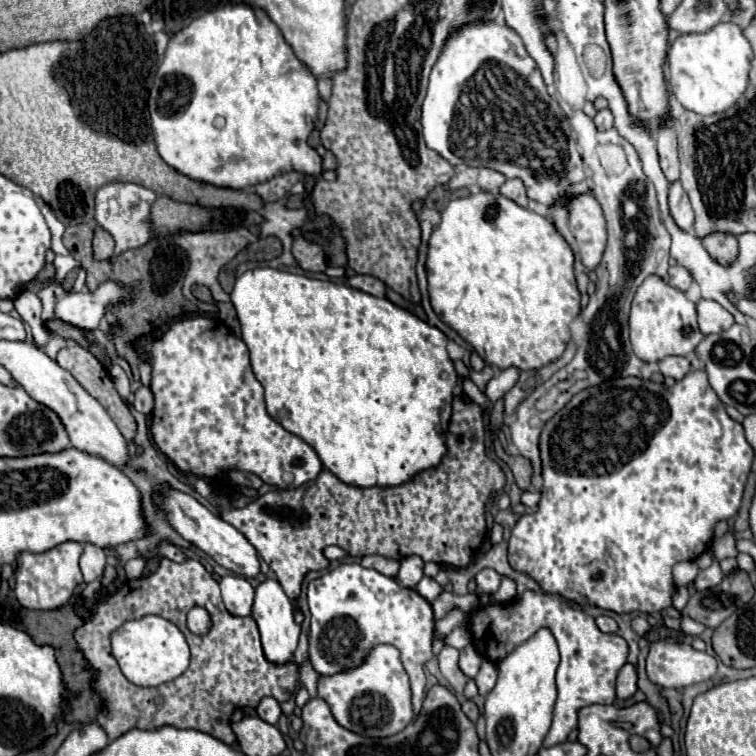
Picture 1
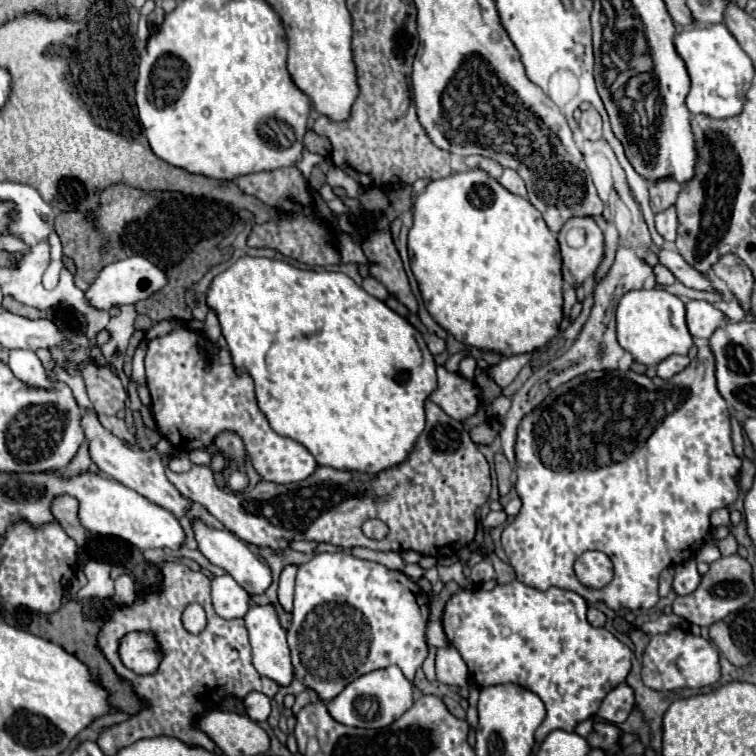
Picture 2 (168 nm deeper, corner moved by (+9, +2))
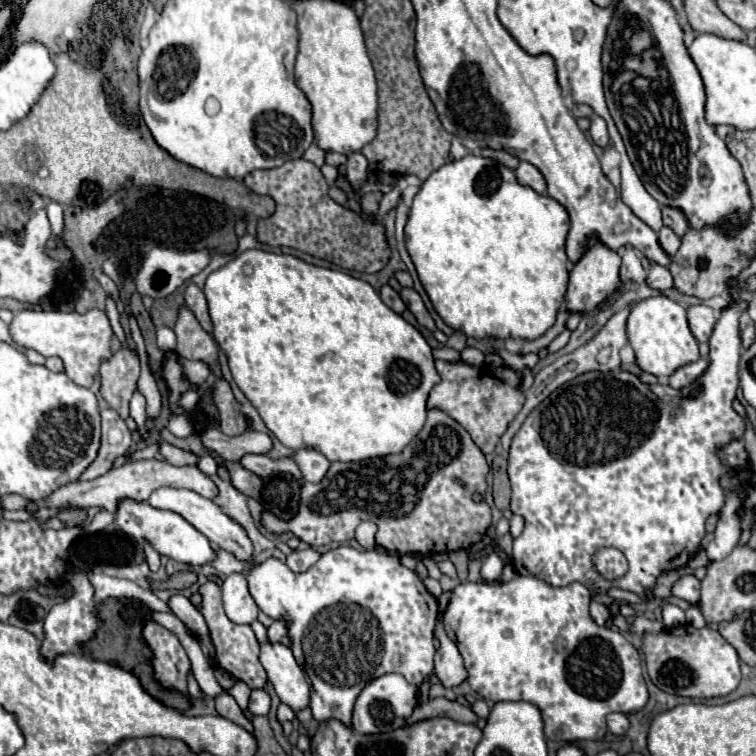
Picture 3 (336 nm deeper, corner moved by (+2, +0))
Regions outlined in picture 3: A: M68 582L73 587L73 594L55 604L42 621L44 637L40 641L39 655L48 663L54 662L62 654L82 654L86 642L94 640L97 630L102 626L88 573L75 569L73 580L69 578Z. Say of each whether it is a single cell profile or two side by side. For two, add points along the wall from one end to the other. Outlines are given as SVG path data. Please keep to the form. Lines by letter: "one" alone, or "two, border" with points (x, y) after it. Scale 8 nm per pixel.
A: one

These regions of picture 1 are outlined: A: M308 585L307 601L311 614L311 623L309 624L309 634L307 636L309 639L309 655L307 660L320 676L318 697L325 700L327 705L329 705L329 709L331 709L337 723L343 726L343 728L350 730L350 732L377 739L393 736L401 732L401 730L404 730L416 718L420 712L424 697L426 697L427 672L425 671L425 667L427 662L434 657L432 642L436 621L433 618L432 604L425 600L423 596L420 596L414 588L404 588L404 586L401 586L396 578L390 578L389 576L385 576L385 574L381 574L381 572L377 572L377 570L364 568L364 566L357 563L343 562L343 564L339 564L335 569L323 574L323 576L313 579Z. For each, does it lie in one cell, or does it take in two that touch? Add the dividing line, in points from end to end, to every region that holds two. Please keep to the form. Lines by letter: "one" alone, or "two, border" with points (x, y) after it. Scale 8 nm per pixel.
A: two, border (320, 677), (356, 667), (376, 645), (392, 645), (398, 651), (409, 678), (415, 717)

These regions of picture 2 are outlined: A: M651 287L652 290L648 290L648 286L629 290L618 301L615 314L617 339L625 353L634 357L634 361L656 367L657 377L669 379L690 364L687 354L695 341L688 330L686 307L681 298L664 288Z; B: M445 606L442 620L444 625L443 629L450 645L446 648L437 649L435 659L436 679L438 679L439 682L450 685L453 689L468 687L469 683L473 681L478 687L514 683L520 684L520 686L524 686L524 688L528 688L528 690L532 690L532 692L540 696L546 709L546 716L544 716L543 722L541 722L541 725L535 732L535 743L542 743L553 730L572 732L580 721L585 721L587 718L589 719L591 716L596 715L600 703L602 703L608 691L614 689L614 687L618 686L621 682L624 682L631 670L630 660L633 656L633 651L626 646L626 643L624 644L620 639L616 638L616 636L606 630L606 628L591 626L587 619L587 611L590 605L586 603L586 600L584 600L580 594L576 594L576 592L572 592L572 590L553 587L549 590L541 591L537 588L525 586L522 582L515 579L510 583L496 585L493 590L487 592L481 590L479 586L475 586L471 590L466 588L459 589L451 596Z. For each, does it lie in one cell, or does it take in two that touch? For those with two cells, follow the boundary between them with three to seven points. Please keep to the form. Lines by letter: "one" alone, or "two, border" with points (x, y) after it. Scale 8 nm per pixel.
A: two, border (686, 355), (668, 355), (654, 366)
B: two, border (450, 645), (459, 653), (459, 656), (467, 666), (472, 680)

